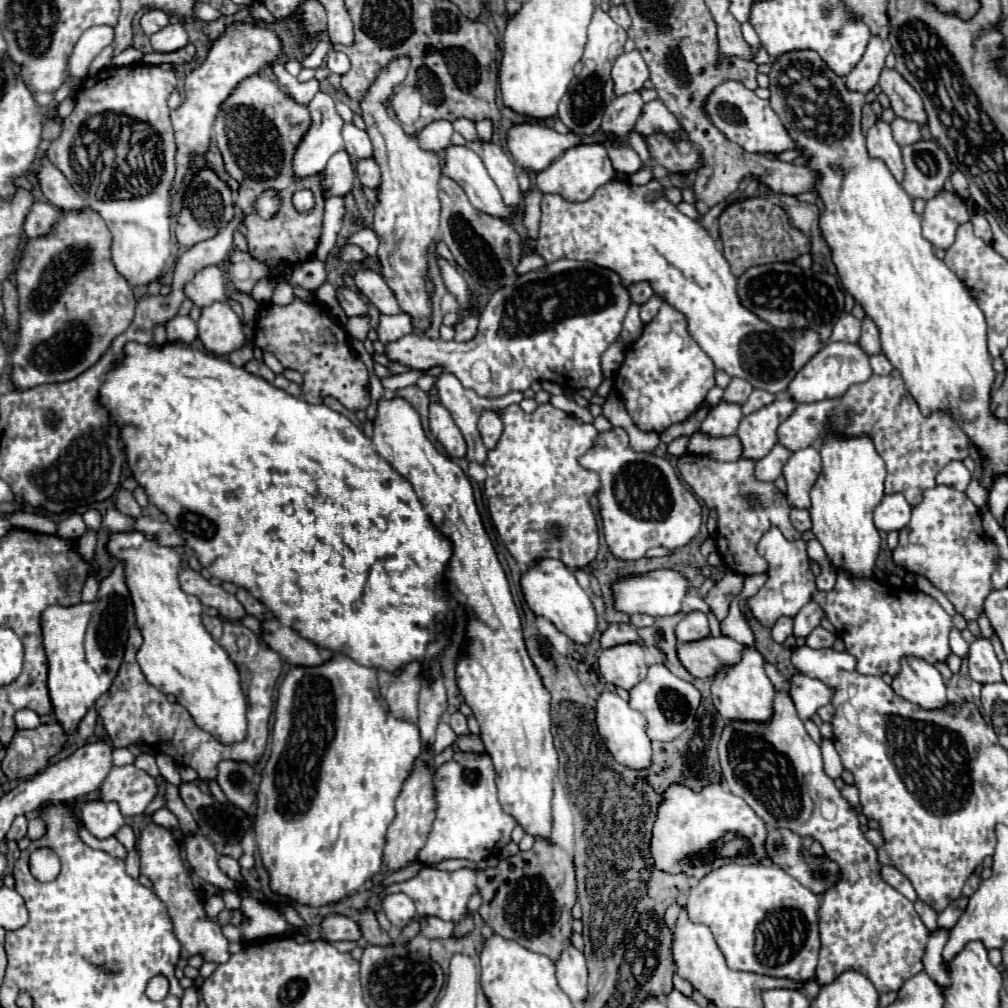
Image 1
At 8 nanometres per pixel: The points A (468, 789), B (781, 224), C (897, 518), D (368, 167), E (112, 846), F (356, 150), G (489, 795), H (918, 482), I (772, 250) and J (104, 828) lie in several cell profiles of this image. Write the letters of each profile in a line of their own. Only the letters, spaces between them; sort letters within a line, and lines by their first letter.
A G
B I
C
D
E
F
H
J

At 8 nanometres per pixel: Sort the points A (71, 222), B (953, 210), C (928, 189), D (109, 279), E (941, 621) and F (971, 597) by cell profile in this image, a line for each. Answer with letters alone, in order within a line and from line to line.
A D
B
C
E
F

